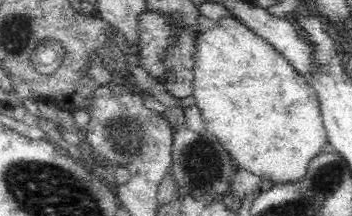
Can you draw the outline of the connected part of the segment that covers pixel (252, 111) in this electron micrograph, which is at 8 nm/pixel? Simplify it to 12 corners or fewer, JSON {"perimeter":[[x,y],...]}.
{"perimeter":[[240,20],[194,42],[192,91],[236,168],[297,183],[317,92]]}

